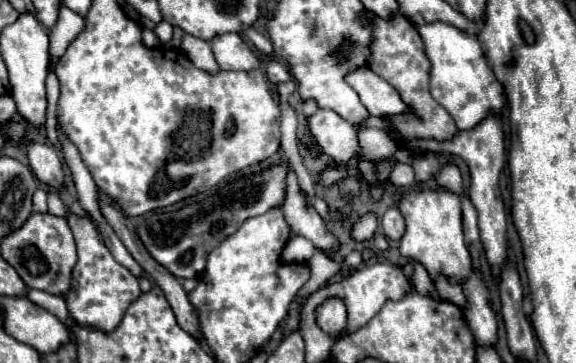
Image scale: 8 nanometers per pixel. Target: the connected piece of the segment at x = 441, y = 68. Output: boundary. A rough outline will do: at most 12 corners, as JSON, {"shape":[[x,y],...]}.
{"shape":[[414,24],[458,130],[506,104],[476,32]]}

